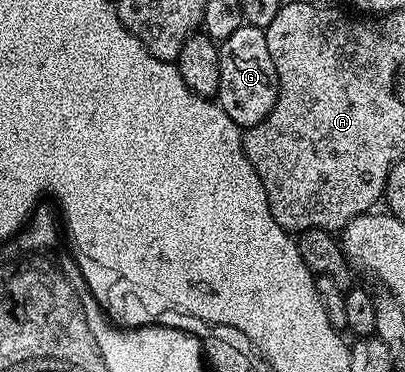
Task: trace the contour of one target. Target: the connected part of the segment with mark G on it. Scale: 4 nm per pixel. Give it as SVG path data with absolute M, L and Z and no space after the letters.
M244 23L239 30L235 30L235 34L231 34L231 38L220 41L219 51L221 57L219 58L219 90L215 97L216 103L221 105L227 118L231 118L231 122L235 122L242 130L263 122L263 118L271 114L277 101L275 62L271 58L271 50L267 50L265 30L256 28L254 24Z

